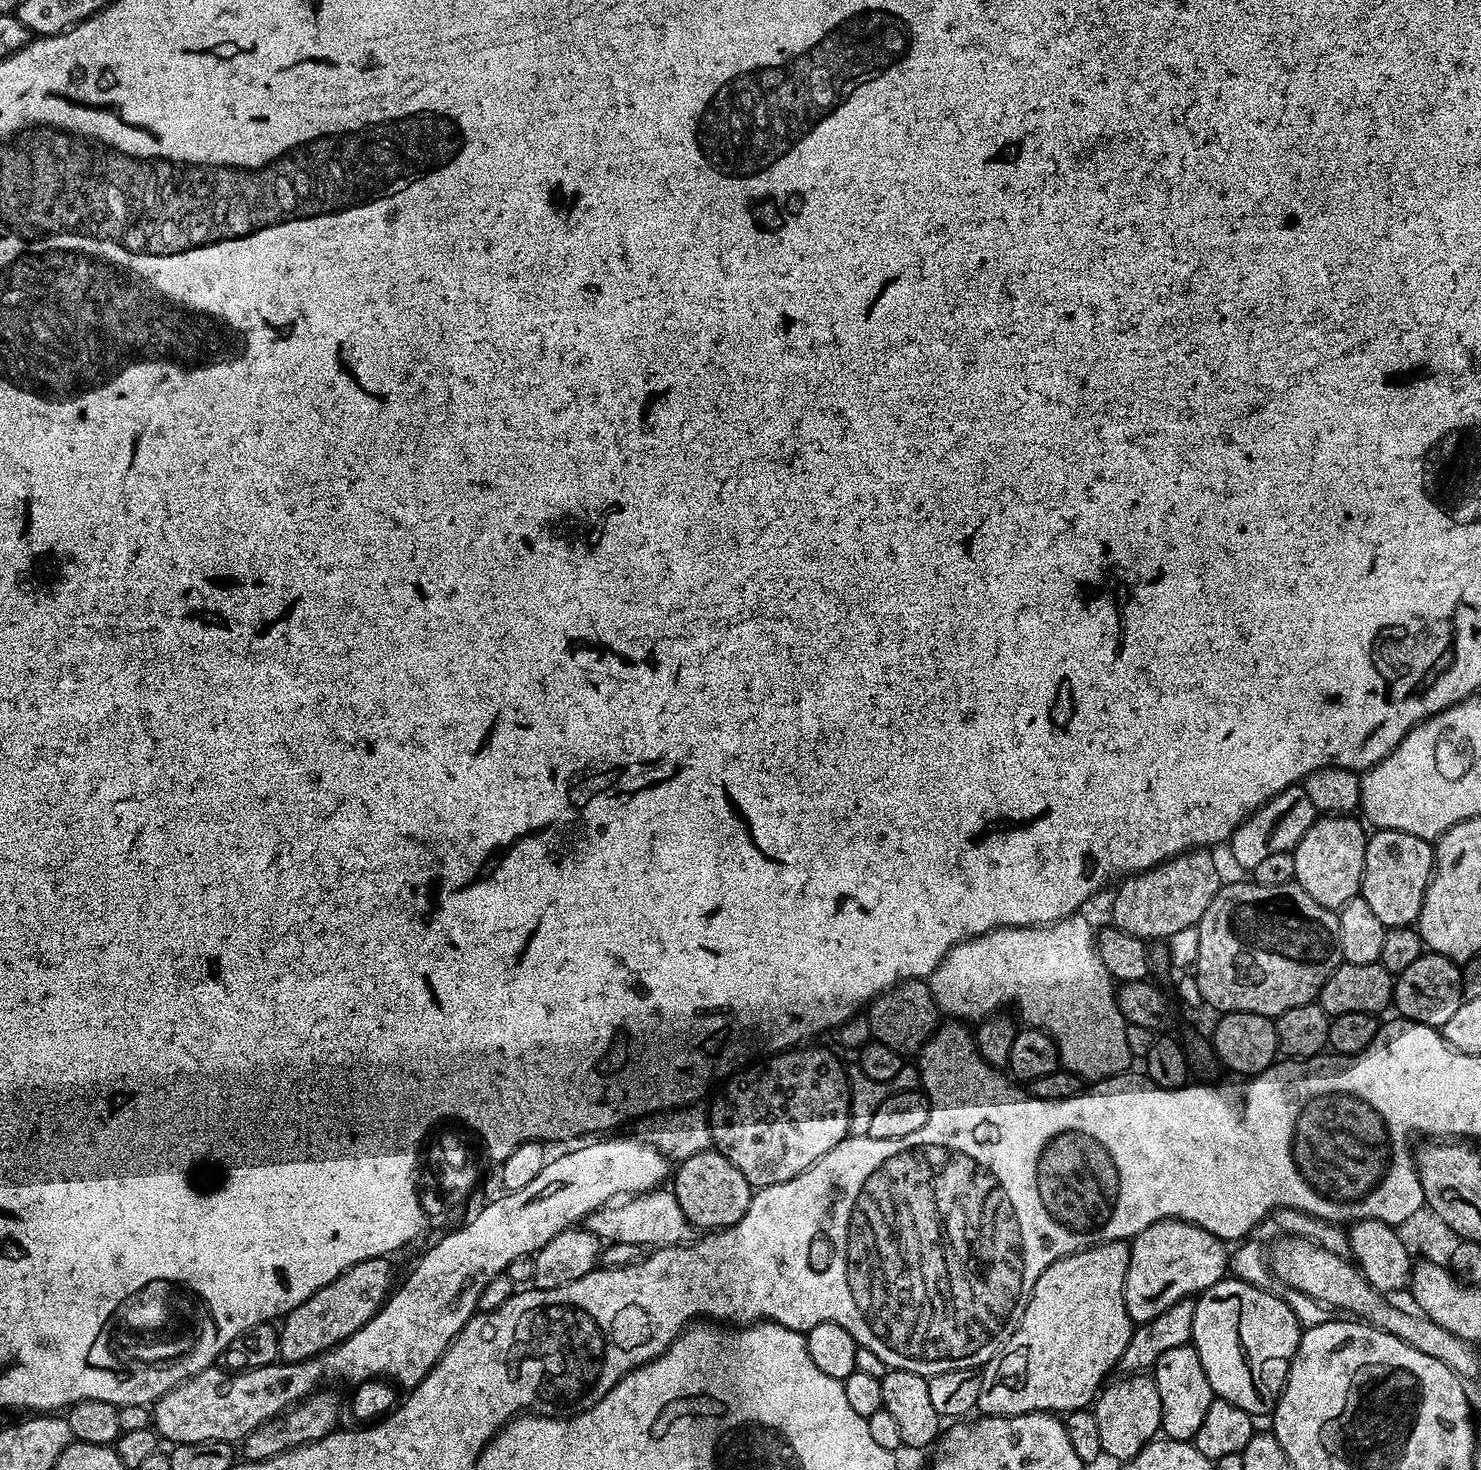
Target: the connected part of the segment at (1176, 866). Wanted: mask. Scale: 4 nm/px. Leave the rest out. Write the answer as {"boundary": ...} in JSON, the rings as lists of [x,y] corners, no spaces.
{"boundary":[[[1194,848],[1173,860],[1147,868],[1145,872],[1129,875],[1112,900],[1111,923],[1118,930],[1136,935],[1145,942],[1164,942],[1178,934],[1178,930],[1196,928],[1202,914],[1206,914],[1206,906],[1210,906],[1222,887],[1216,860],[1210,853],[1203,848]]]}

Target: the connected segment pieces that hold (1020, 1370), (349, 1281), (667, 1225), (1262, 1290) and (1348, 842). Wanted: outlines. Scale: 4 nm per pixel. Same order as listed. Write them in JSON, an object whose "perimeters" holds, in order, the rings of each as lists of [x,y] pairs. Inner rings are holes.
{"perimeters":[[[[1126,1240],[1082,1248],[1046,1266],[1038,1282],[1034,1282],[1022,1322],[998,1355],[983,1365],[980,1372],[982,1394],[978,1394],[977,1409],[985,1416],[1017,1416],[1027,1412],[1067,1414],[1088,1408],[1105,1383],[1104,1375],[1119,1365],[1132,1337],[1134,1325],[1124,1301],[1124,1283],[1129,1266],[1130,1244]]],[[[379,1256],[350,1266],[342,1275],[334,1278],[330,1286],[322,1286],[322,1290],[306,1298],[306,1302],[283,1317],[278,1328],[279,1359],[285,1364],[297,1364],[312,1356],[319,1356],[321,1352],[329,1352],[333,1346],[350,1338],[350,1334],[357,1332],[363,1324],[370,1322],[372,1315],[379,1312],[393,1291],[392,1262],[387,1256]]],[[[664,1186],[657,1188],[655,1192],[642,1192],[627,1197],[623,1202],[613,1202],[594,1210],[582,1224],[601,1242],[630,1242],[630,1246],[638,1246],[642,1250],[686,1244],[694,1236],[692,1223],[688,1221],[686,1214],[682,1214],[682,1206],[678,1206],[676,1193]]],[[[1225,1278],[1201,1292],[1196,1300],[1194,1330],[1190,1341],[1202,1362],[1202,1370],[1206,1370],[1213,1397],[1246,1410],[1254,1418],[1264,1415],[1267,1417],[1275,1412],[1280,1389],[1288,1379],[1288,1365],[1296,1347],[1300,1345],[1302,1335],[1298,1318],[1294,1310],[1290,1310],[1283,1295],[1275,1296],[1266,1289],[1267,1287],[1247,1284],[1235,1278]]],[[[1328,814],[1319,817],[1300,839],[1298,846],[1292,851],[1295,872],[1293,879],[1295,883],[1300,884],[1319,904],[1339,906],[1359,895],[1366,846],[1368,845],[1368,834],[1362,828],[1363,823],[1358,818],[1357,821],[1356,818],[1348,814]]]]}

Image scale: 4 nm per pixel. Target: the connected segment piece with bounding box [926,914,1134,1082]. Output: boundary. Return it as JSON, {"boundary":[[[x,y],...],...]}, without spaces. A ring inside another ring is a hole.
{"boundary":[[[1084,914],[1067,916],[1052,924],[1034,928],[996,928],[981,936],[969,936],[948,951],[931,976],[927,977],[928,988],[934,994],[936,1006],[941,1013],[960,1022],[979,1022],[999,1013],[1007,1004],[1016,1007],[1015,1015],[1025,1025],[1040,1028],[1051,1036],[1060,1052],[1060,1063],[1075,1076],[1099,1082],[1110,1076],[1129,1071],[1128,1063],[1134,1060],[1126,1046],[1128,1024],[1120,1012],[1118,988],[1106,968],[1097,948],[1097,929],[1092,929]]]}

